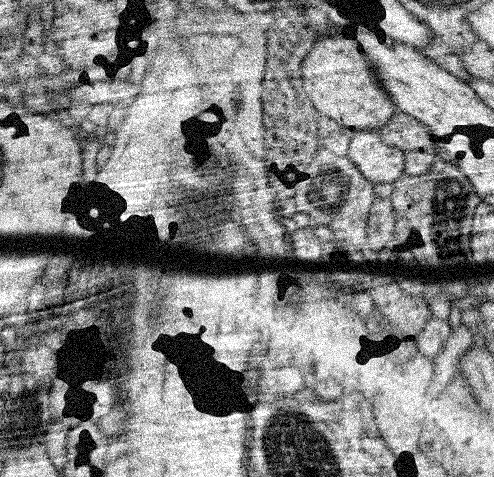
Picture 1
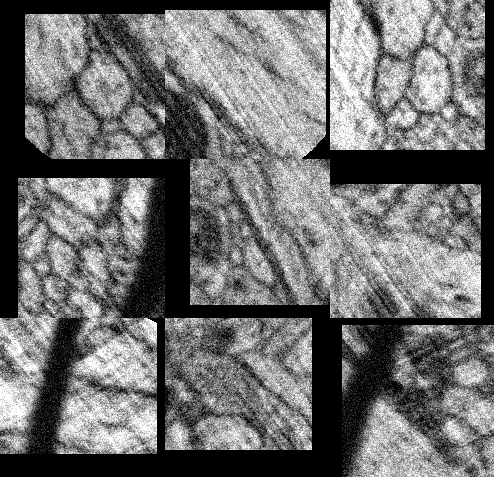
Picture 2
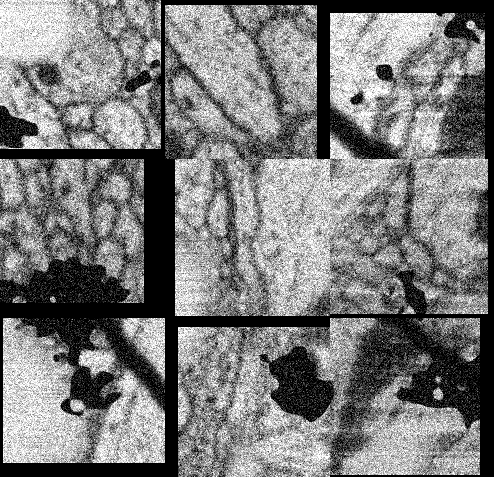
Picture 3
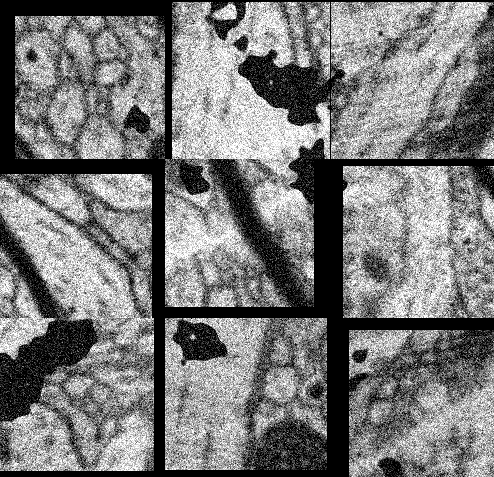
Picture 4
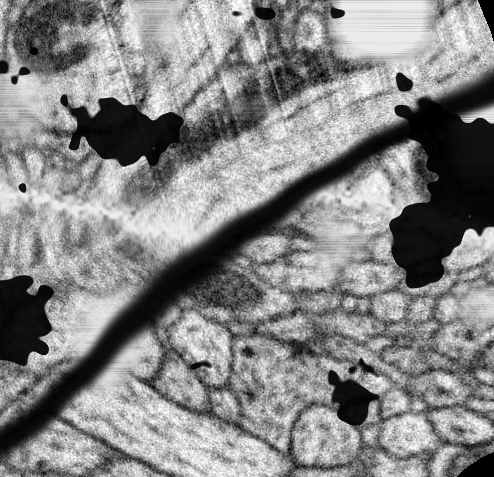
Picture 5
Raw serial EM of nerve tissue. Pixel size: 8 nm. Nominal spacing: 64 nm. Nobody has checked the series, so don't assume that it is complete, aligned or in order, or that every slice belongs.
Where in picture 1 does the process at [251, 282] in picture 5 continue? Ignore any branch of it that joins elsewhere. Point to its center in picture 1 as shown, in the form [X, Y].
[330, 190]

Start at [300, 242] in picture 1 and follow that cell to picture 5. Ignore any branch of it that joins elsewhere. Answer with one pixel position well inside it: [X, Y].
[263, 247]

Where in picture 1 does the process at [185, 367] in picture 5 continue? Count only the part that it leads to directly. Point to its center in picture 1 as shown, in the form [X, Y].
[405, 132]

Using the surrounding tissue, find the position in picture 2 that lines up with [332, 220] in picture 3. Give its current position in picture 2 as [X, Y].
[413, 253]

